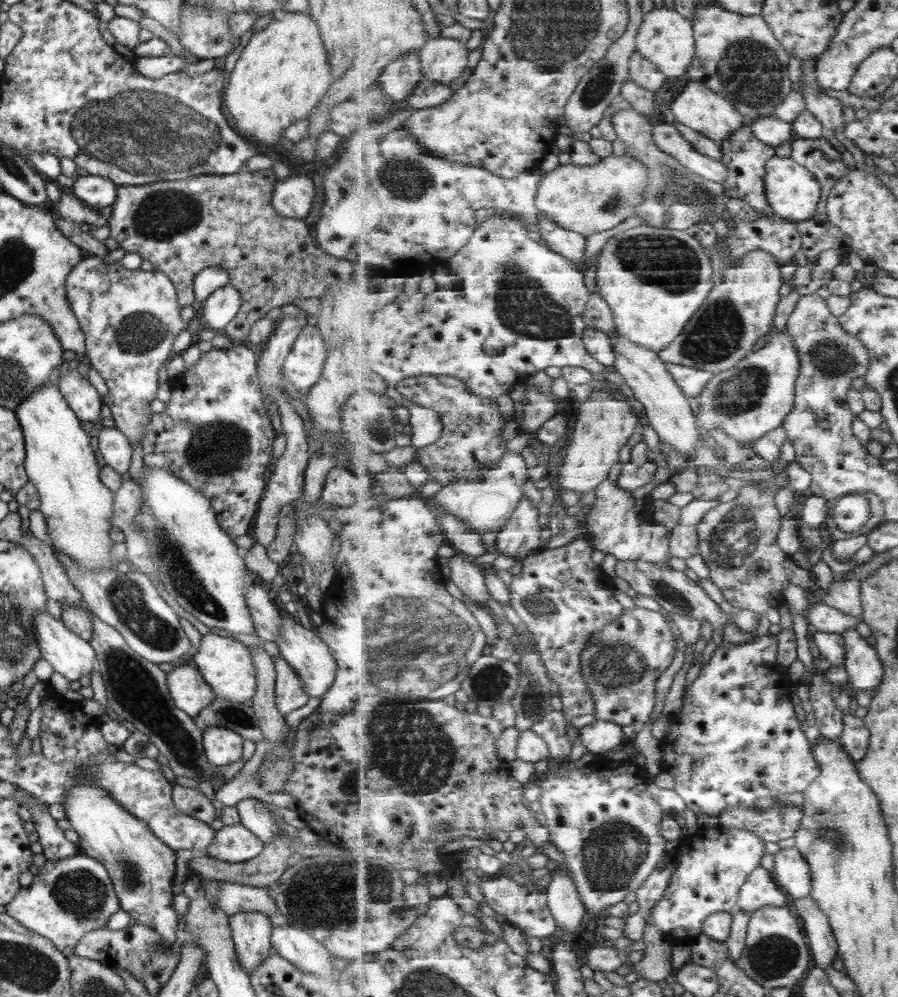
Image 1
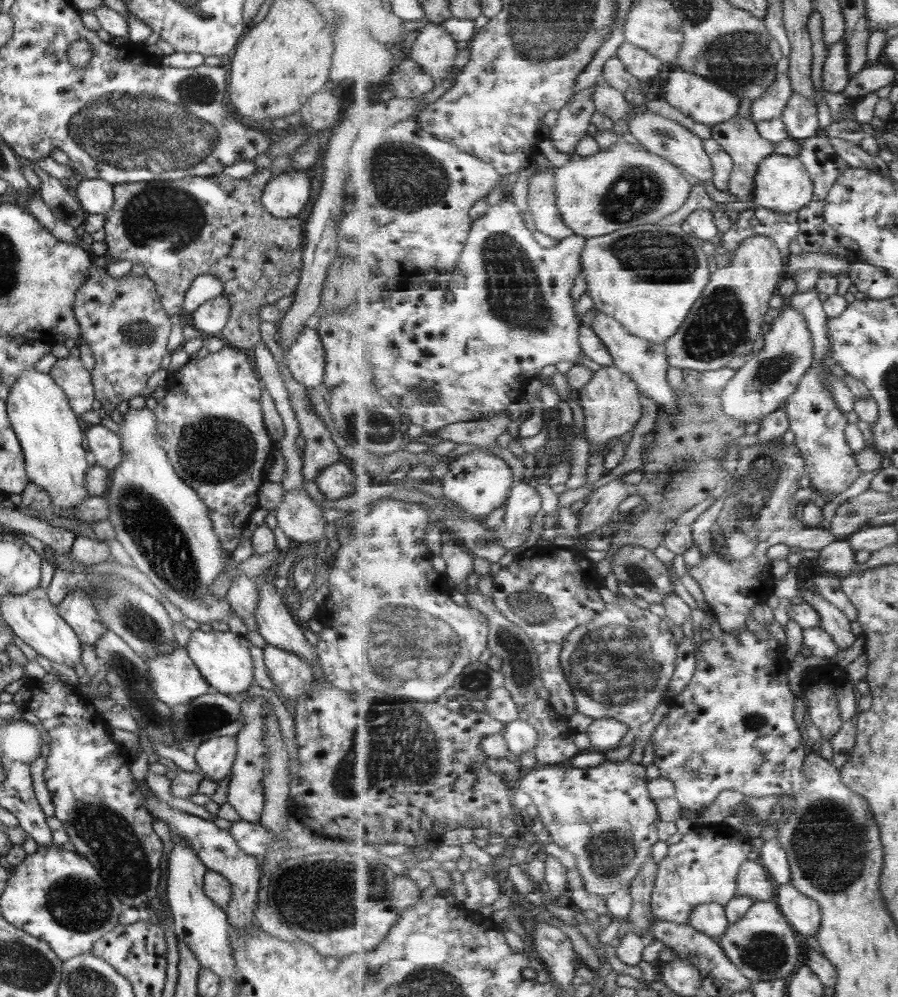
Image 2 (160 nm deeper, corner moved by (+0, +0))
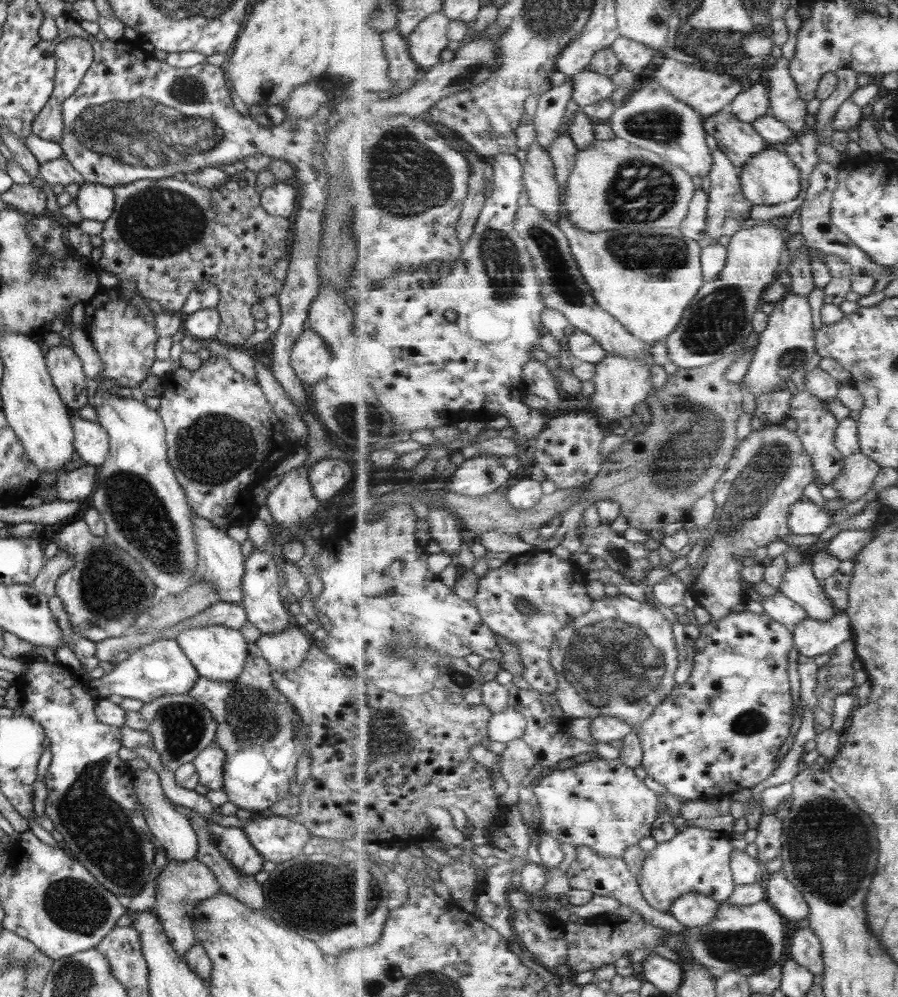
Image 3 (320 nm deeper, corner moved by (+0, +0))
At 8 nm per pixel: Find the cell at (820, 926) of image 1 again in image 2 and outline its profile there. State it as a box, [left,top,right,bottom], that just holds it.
[775,883,822,938]

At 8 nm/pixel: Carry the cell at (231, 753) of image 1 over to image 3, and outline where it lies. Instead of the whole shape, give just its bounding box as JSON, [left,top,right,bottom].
[193,743,225,790]

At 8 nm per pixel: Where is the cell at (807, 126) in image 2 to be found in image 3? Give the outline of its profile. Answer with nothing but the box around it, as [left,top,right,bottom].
[769,58,809,135]

